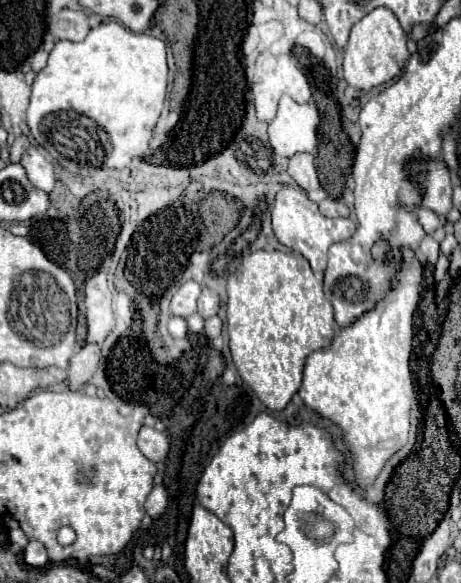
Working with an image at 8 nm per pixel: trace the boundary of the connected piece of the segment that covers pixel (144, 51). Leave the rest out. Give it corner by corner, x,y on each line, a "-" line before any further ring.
104,21
80,43
58,41
54,45
48,65
38,71
32,83
26,123
36,143
46,149
62,169
76,175
86,175
92,169
122,169
130,159
146,153
152,129
164,107
166,85
168,65
164,41
146,33
132,33
122,23

